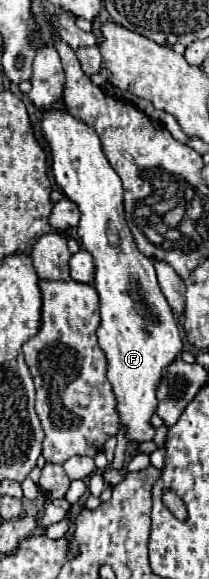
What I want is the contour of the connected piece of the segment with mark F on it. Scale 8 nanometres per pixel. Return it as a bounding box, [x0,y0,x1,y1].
[40,100,182,441]

